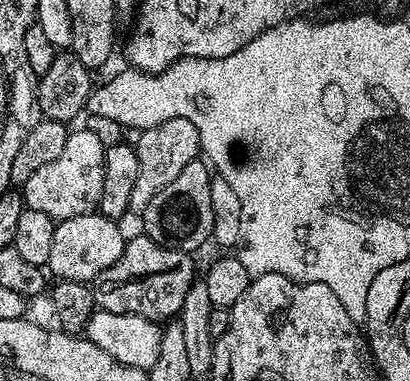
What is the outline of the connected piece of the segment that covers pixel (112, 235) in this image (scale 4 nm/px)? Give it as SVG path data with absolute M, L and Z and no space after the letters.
M91 213L55 222L52 233L52 250L48 252L46 262L49 274L51 276L54 274L53 278L58 281L67 279L87 285L93 284L94 279L100 277L100 273L104 273L104 269L108 269L108 265L116 265L116 261L120 261L120 253L124 253L127 236L122 235L122 231L118 227L121 226L115 220L104 217L101 213Z

